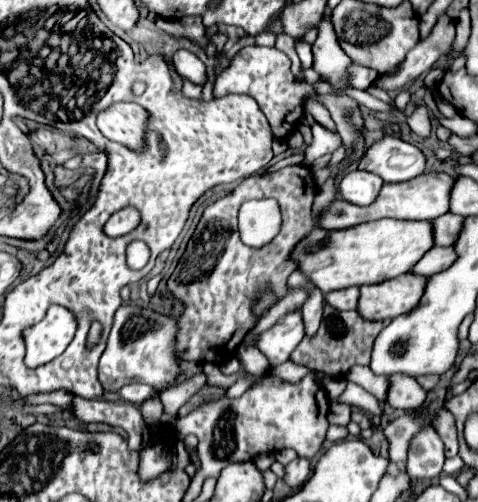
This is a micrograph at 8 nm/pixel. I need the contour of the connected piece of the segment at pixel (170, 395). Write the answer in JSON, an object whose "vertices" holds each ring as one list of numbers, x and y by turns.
{"vertices":[[200,372,200,374,192,376,192,378,186,378,184,382,176,384,176,386,160,392,160,400,162,400,162,404,164,404,164,410,166,410,168,414,176,416,178,408,180,408,188,398,192,398,198,390,202,390,204,386,206,386,206,376,204,376,204,372]]}

